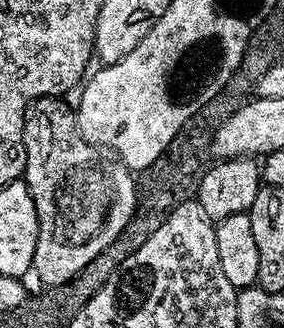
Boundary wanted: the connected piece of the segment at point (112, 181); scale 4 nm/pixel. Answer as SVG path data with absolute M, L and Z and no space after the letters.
M32 98L23 113L23 140L27 164L22 178L33 197L33 205L37 205L39 222L33 275L43 282L44 288L61 285L81 273L81 269L85 269L85 265L89 265L93 257L97 257L109 245L113 245L113 241L117 241L117 237L129 225L137 210L136 176L122 161L108 157L95 144L83 140L72 104L70 107L59 99L62 98Z

